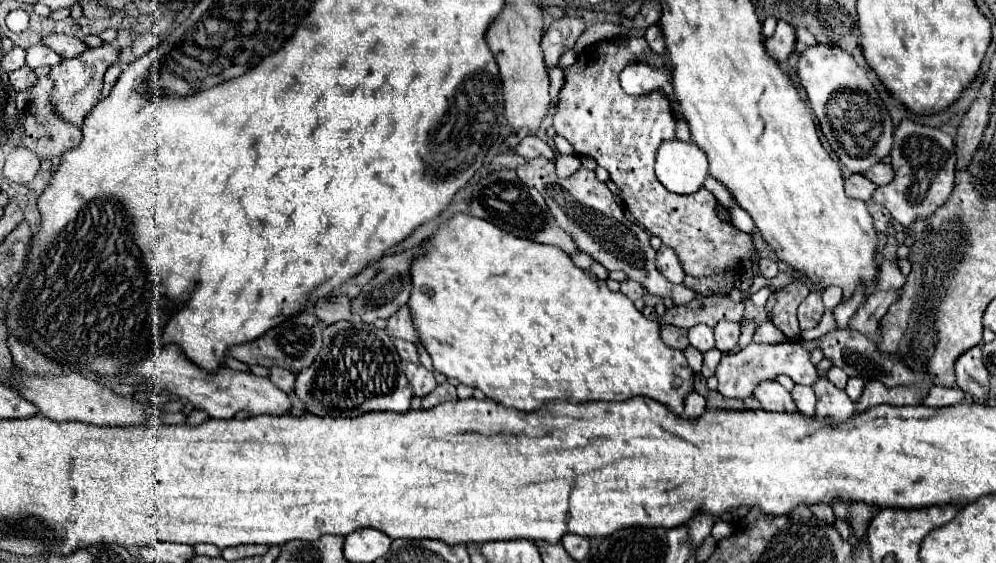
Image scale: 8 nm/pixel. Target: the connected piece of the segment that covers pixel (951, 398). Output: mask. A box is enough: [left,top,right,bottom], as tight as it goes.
[921,386,965,406]

